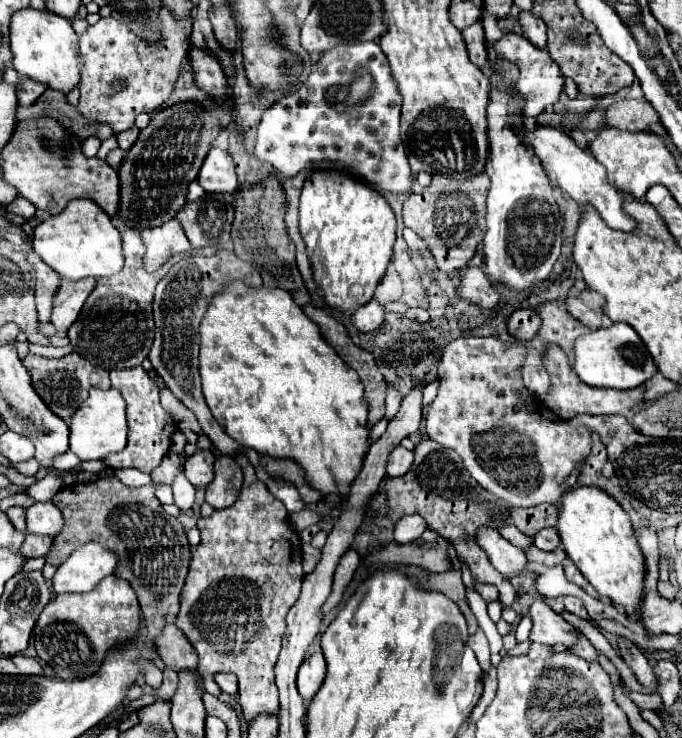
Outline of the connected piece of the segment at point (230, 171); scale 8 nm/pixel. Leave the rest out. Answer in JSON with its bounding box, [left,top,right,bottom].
[196,148,236,192]

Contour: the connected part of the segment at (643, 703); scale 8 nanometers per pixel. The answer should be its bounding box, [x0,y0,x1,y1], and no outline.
[620,680,663,710]

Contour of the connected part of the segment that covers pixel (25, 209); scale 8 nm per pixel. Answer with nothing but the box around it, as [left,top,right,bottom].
[6,196,36,218]

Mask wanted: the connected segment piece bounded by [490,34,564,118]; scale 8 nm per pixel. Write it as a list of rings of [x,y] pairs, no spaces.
[[[506,34],[502,40],[498,40],[498,42],[494,42],[490,46],[490,58],[506,58],[506,60],[518,64],[520,78],[516,82],[516,90],[526,100],[524,116],[536,118],[538,114],[542,114],[546,110],[546,106],[558,102],[560,92],[564,90],[564,74],[562,74],[560,66],[556,66],[556,62],[550,58],[550,54],[546,50],[540,50],[540,48],[532,46],[532,42],[528,42],[524,36]]]

